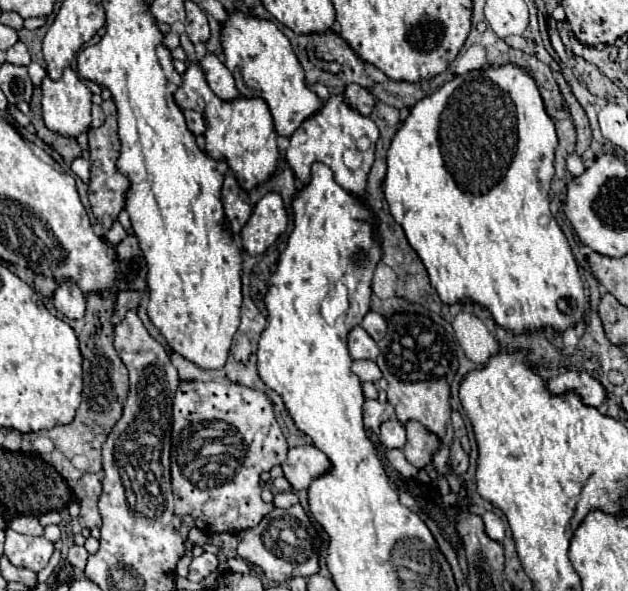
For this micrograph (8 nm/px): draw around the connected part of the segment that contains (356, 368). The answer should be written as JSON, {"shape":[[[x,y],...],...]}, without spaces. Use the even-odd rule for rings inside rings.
{"shape":[[[354,360],[352,372],[358,376],[360,382],[376,382],[380,378],[380,368],[374,360]]]}

